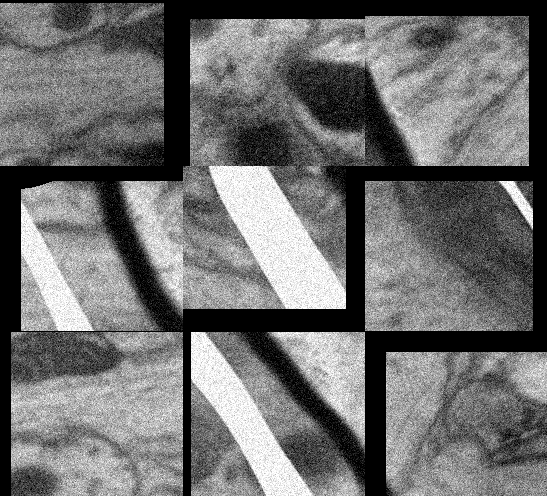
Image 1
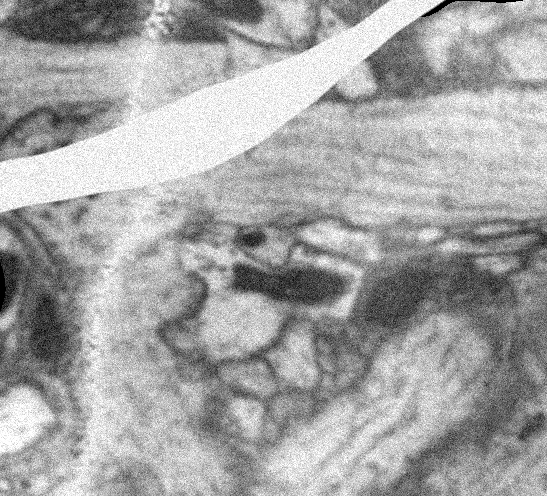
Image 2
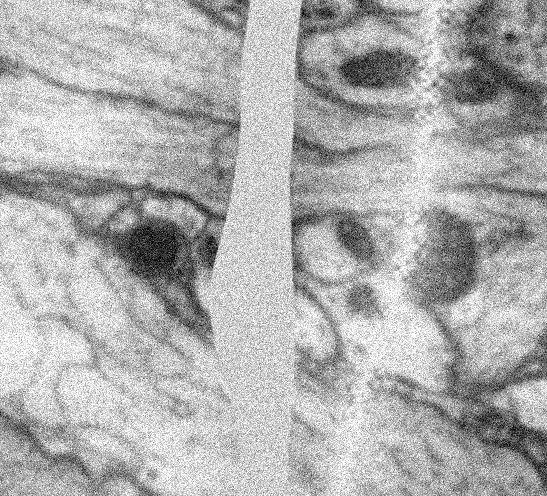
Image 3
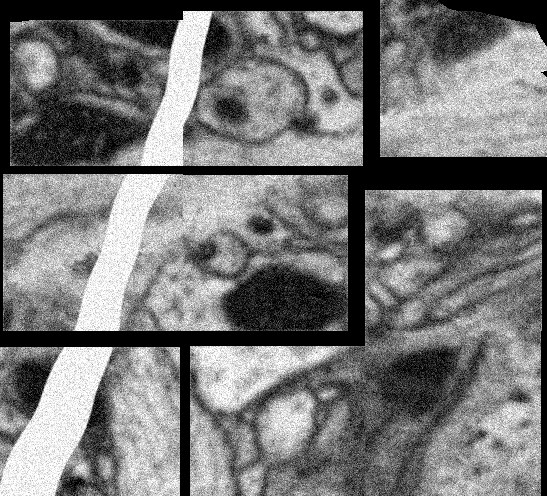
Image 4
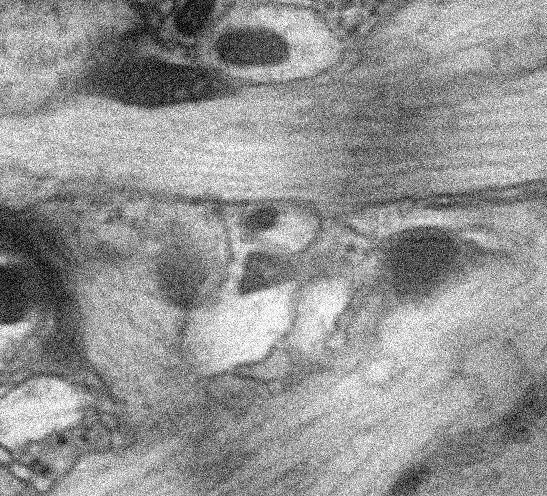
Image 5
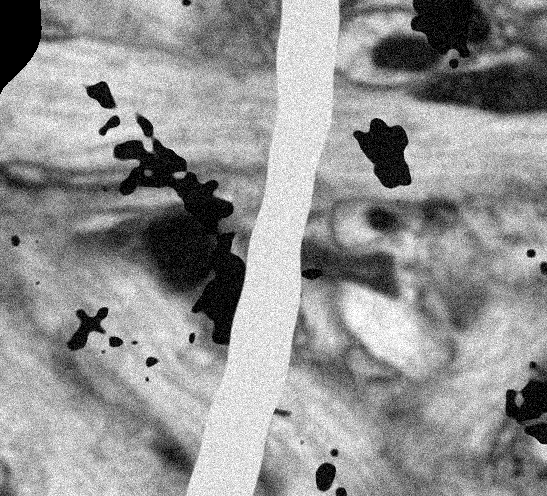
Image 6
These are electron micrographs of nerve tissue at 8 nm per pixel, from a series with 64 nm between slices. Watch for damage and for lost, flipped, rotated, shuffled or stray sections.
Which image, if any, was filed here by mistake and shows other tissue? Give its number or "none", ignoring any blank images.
none

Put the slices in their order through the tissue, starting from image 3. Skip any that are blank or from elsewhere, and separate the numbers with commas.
3, 5, 6, 2, 1, 4

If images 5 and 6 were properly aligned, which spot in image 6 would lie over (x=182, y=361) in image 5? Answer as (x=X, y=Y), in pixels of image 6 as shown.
(x=448, y=380)

